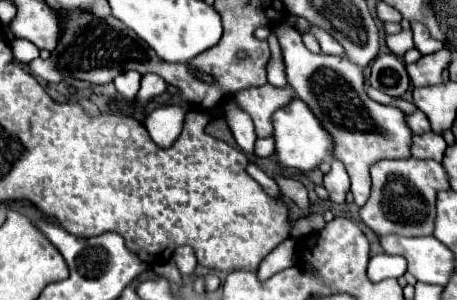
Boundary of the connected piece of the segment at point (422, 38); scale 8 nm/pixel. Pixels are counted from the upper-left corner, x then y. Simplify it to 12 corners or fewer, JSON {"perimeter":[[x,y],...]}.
{"perimeter":[[413,25],[417,49],[441,49],[423,25]]}

